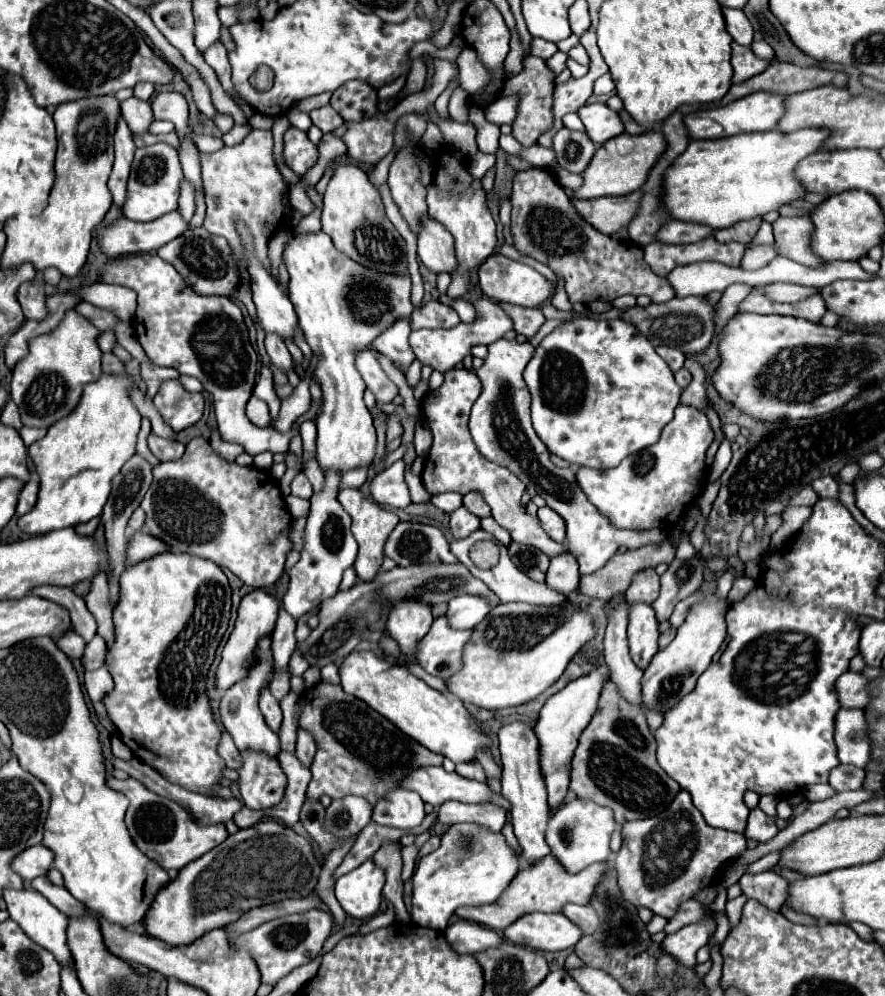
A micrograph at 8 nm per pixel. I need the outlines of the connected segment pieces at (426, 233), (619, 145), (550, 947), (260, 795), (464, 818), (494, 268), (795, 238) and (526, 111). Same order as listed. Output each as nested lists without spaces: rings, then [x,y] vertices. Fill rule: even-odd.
[[[427,219],[417,235],[417,257],[429,271],[437,275],[455,273],[459,267],[451,233],[433,219]]]
[[[659,129],[647,131],[643,135],[621,133],[597,149],[597,153],[593,155],[593,161],[589,161],[589,167],[581,173],[583,185],[579,189],[573,189],[571,195],[575,199],[595,199],[595,197],[607,197],[607,195],[633,193],[645,183],[649,169],[653,167],[653,163],[659,159],[663,151],[665,151],[665,137]]]
[[[529,913],[519,917],[503,931],[505,939],[515,945],[533,947],[539,951],[563,951],[581,939],[581,931],[561,913]],[[573,943],[573,945],[557,945]]]
[[[239,751],[241,767],[239,773],[239,791],[243,803],[249,809],[269,809],[275,807],[287,787],[285,771],[281,769],[277,757],[269,757],[263,751]]]
[[[449,801],[439,807],[439,821],[443,825],[475,823],[493,833],[499,833],[507,821],[507,811],[495,803],[459,803]]]
[[[491,255],[479,267],[479,285],[481,285],[481,291],[493,301],[507,301],[507,303],[521,305],[521,307],[541,307],[547,299],[555,295],[555,289],[557,289],[555,283],[551,283],[547,277],[537,273],[535,269],[519,261],[513,261],[505,255]]]
[[[779,217],[773,223],[773,233],[779,245],[779,253],[797,263],[821,265],[823,261],[817,259],[813,251],[809,251],[811,229],[813,225],[809,217]]]
[[[535,55],[525,57],[523,71],[519,75],[513,75],[511,79],[505,81],[505,89],[501,89],[499,97],[505,95],[519,95],[519,115],[513,123],[513,137],[523,143],[523,145],[535,145],[539,135],[549,131],[553,127],[553,87],[555,87],[555,73],[549,69],[547,61]]]

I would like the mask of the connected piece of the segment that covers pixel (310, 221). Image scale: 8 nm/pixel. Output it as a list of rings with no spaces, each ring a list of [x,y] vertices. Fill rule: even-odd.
[[[315,206],[312,213],[305,216],[295,228],[293,233],[304,234],[304,233],[314,233],[321,230],[321,212],[322,208]]]

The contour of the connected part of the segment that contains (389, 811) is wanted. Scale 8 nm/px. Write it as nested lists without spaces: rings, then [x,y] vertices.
[[[401,787],[391,789],[373,809],[373,821],[379,825],[389,825],[397,829],[417,827],[425,817],[423,801],[413,791]]]

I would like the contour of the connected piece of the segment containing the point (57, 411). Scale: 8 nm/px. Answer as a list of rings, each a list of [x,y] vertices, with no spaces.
[[[67,309],[59,325],[41,337],[29,341],[29,353],[13,367],[9,395],[21,411],[23,425],[51,427],[79,403],[83,387],[101,377],[101,349],[97,337],[101,331],[75,309]]]

